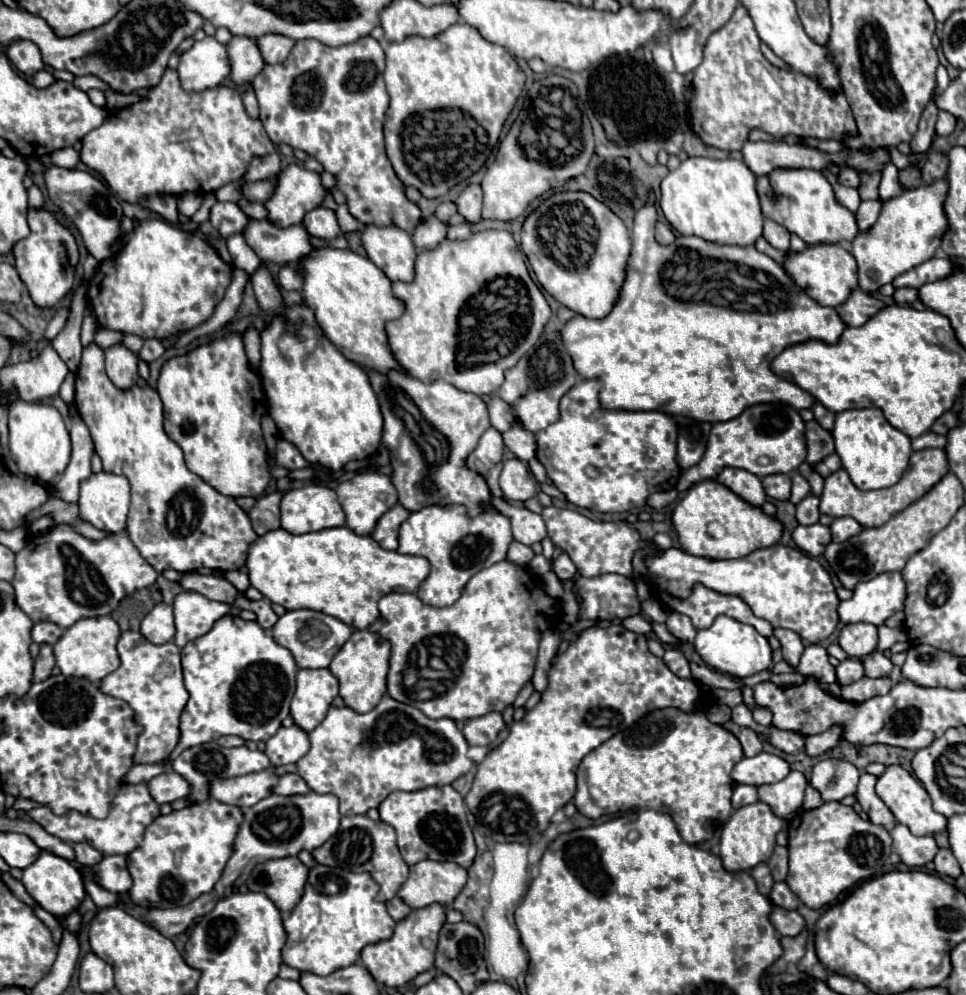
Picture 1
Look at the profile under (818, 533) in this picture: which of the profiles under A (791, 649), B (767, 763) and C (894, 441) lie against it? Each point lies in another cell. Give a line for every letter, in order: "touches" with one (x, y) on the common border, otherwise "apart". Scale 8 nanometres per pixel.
A: apart
B: apart
C: apart

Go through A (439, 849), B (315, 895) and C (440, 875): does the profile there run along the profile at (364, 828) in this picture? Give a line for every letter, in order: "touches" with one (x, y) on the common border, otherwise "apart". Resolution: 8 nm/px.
A: touches (396, 840)
B: touches (356, 871)
C: touches (404, 881)

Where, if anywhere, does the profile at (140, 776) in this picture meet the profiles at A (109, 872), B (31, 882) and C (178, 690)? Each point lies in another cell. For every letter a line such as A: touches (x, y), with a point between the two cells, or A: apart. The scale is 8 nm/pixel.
A: apart
B: apart
C: touches (151, 762)

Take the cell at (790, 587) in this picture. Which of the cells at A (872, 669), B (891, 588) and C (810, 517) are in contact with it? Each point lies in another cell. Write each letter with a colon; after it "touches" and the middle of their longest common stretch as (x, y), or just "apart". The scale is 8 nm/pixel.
A: apart
B: touches (837, 611)
C: apart

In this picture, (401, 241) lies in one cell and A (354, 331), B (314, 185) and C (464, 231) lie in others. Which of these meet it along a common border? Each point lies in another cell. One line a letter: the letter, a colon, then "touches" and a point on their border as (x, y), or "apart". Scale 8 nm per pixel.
A: touches (379, 268)
B: apart
C: apart

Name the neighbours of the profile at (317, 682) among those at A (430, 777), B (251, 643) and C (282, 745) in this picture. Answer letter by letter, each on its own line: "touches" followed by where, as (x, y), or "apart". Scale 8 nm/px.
A: touches (322, 721)
B: touches (293, 694)
C: touches (300, 726)

